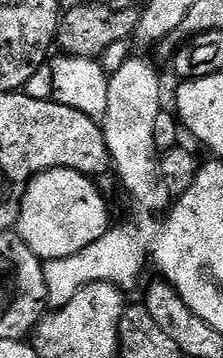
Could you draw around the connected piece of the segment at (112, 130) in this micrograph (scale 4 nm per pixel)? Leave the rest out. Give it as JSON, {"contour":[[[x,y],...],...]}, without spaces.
{"contour":[[[131,57],[109,76],[107,111],[101,120],[102,132],[108,143],[113,174],[118,174],[124,190],[134,203],[146,211],[162,213],[171,206],[172,197],[158,174],[160,153],[156,149],[156,117],[164,109],[162,83],[158,71],[150,63]]]}

